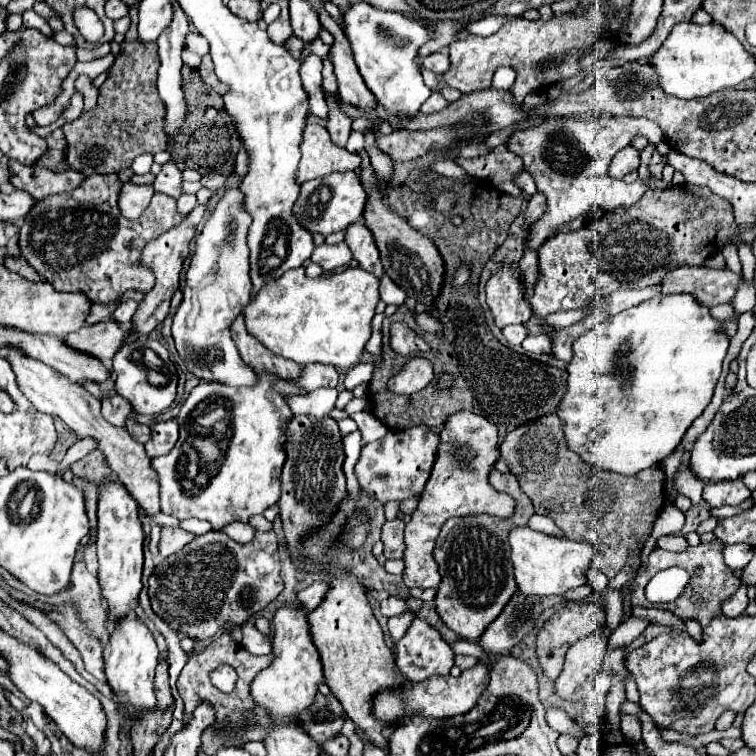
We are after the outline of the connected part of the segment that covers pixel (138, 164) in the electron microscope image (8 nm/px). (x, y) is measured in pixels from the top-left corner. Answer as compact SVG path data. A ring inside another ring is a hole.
M138 155L138 157L134 159L134 163L132 163L130 169L132 169L136 175L144 175L144 173L150 171L150 165L152 165L152 155Z

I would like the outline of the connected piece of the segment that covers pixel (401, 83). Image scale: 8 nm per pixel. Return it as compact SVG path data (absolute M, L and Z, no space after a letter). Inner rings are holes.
M354 1L352 7L344 13L344 23L344 33L352 43L356 65L366 81L366 87L374 93L376 101L398 119L416 117L422 103L432 93L424 85L416 62L419 48L430 39L428 31L414 19L408 19L400 13L378 11L368 3L360 1Z

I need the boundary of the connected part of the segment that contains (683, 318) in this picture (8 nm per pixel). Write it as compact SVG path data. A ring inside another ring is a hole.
M674 293L620 311L574 341L574 357L566 367L568 393L558 407L570 449L586 463L622 475L636 475L672 455L686 429L702 415L714 395L730 345L730 337L720 327L722 321L712 317L706 305L698 305L688 293Z

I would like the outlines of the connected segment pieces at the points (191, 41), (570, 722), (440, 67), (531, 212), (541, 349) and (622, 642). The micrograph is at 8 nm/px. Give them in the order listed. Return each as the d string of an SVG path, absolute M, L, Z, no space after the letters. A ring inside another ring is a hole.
M192 31L192 33L188 33L188 39L186 39L186 49L190 49L192 53L196 53L196 55L206 55L208 53L208 43L196 33L196 31Z
M554 705L546 707L546 721L560 735L570 735L570 737L576 737L576 739L582 739L586 735L584 731L578 729L576 721L560 707L554 707Z
M448 51L432 53L432 55L424 57L422 63L424 63L426 69L430 69L430 71L436 73L436 75L444 75L446 69L450 69L450 57L448 57Z
M534 193L526 207L526 221L528 223L538 221L542 217L542 211L546 211L546 197L542 197L542 193Z
M538 335L538 337L526 337L522 341L522 347L530 353L550 353L550 339Z
M630 617L628 621L624 621L612 635L610 635L610 643L608 643L608 649L614 649L614 647L628 647L634 639L638 639L644 629L648 627L648 621L646 619L638 619L638 617Z

